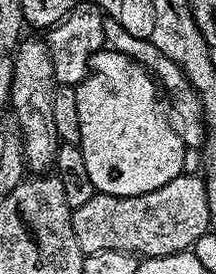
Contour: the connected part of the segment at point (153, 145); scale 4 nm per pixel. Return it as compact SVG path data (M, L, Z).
M106 48L93 57L89 73L75 89L79 104L79 145L96 193L139 196L163 188L163 184L175 180L186 169L186 144L167 114L165 118L161 111L158 83L144 66L117 50Z

